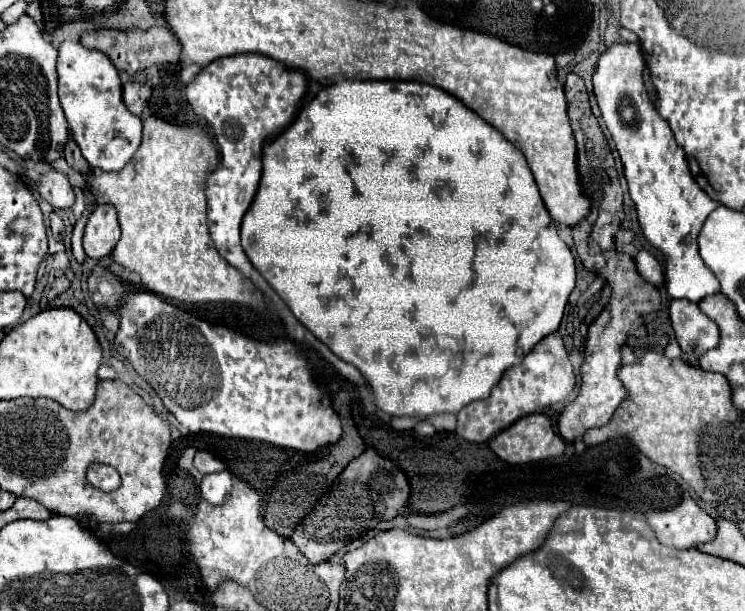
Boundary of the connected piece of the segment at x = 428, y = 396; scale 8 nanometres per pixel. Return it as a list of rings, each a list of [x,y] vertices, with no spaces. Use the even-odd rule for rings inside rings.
[[[339,78],[321,89],[279,139],[263,149],[263,175],[241,223],[241,241],[251,263],[287,303],[297,321],[339,359],[355,365],[367,377],[377,407],[397,417],[459,413],[467,403],[485,399],[509,367],[519,365],[533,345],[559,329],[563,309],[575,287],[573,253],[545,211],[523,153],[451,93],[413,81]]]

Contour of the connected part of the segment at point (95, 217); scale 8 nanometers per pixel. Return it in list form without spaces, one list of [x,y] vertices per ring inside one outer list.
[[[97,205],[89,215],[83,233],[83,249],[87,257],[101,259],[113,251],[119,241],[119,221],[111,205]]]

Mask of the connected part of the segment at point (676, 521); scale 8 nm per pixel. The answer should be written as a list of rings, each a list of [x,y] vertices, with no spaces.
[[[689,495],[667,511],[651,511],[647,523],[653,527],[657,539],[673,549],[695,549],[701,543],[715,539],[717,523],[707,515]]]

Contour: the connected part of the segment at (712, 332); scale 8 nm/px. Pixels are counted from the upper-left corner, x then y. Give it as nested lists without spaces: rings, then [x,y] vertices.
[[[673,299],[669,307],[675,339],[683,351],[683,361],[699,367],[699,357],[719,345],[719,327],[705,317],[697,303]]]

